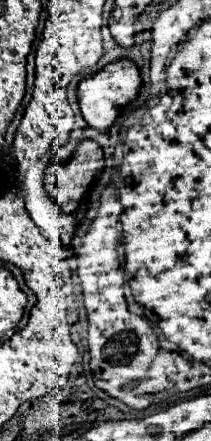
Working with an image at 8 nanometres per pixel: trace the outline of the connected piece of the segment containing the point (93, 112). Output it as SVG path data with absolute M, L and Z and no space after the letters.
M129 58L115 60L115 62L107 64L105 68L101 68L99 72L95 72L93 76L83 78L77 86L77 100L79 100L79 108L83 112L85 122L95 130L107 130L117 120L117 116L121 112L121 106L125 106L133 98L137 98L139 86L141 86L139 68Z

